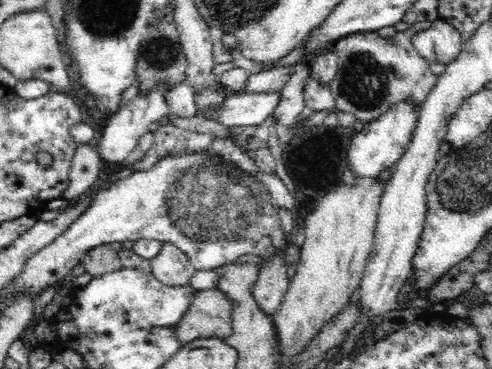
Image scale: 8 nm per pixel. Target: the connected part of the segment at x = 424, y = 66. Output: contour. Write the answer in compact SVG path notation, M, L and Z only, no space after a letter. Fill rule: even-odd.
M424 20L407 29L399 27L391 37L380 36L374 31L354 33L333 42L331 47L338 55L337 72L328 85L335 108L354 114L366 124L398 102L407 100L412 106L420 106L438 76L430 71L430 63L417 53L411 40L415 32L431 27L432 23Z

